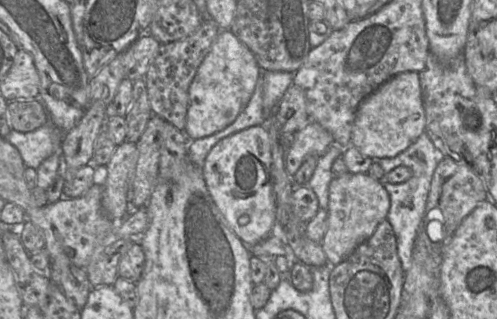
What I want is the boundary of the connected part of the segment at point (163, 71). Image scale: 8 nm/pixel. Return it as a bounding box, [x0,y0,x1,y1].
[144,19,219,130]

